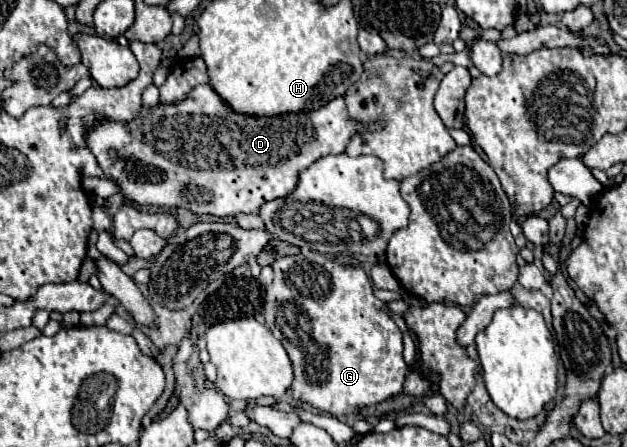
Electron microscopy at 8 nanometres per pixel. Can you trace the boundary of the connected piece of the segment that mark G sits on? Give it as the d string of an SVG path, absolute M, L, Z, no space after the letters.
M315 251L279 257L271 267L275 279L267 287L263 317L293 361L295 379L291 393L295 399L331 415L351 415L359 407L381 403L403 391L403 381L409 371L403 359L403 333L385 313L383 301L373 295L373 283L363 269L343 267Z

